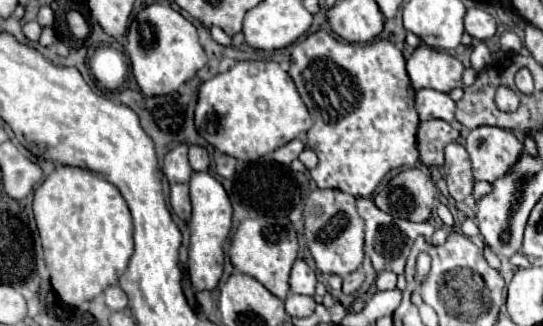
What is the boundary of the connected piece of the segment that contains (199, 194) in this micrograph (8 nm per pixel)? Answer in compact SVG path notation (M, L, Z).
M208 172L192 174L190 178L190 200L192 218L190 226L190 246L188 246L188 274L194 290L214 290L224 272L224 240L232 228L232 206L222 184Z

